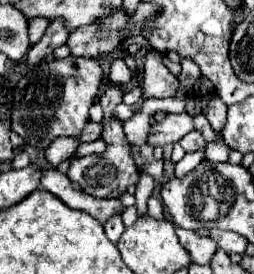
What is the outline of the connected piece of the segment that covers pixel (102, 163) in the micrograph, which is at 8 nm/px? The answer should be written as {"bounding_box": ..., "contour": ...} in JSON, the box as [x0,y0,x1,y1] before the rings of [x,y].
{"bounding_box":[68,87,140,197],"contour":[[[106,87],[104,95],[100,97],[100,105],[104,109],[104,133],[102,133],[102,139],[106,141],[106,151],[100,153],[100,155],[88,155],[88,157],[80,157],[76,161],[70,163],[70,169],[68,169],[68,177],[70,181],[78,183],[82,187],[84,193],[88,195],[94,195],[94,197],[120,197],[122,193],[126,193],[126,187],[132,185],[132,183],[138,183],[140,179],[140,173],[134,165],[134,159],[130,155],[130,145],[124,137],[124,131],[122,131],[122,123],[118,119],[112,117],[112,111],[114,107],[122,103],[122,89],[120,87]]]}

